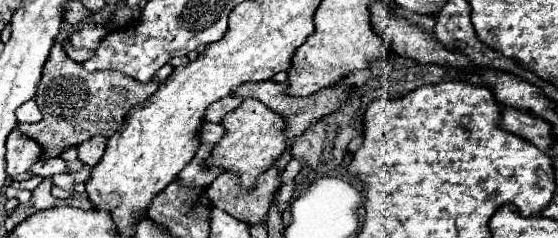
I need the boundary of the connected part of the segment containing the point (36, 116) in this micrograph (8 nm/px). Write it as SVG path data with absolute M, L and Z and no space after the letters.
M30 100L26 104L22 104L18 110L16 110L16 118L18 122L38 122L42 118L40 110L36 108L36 102Z

